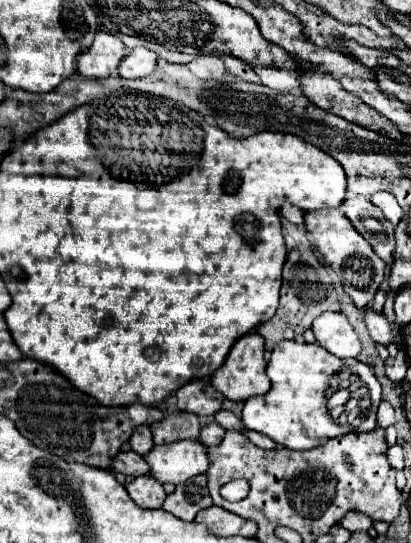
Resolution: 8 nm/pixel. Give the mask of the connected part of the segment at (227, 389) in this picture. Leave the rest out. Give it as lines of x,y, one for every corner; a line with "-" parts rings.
256,331
240,337
232,351
228,353
228,359
224,365
212,375
212,387
220,391
230,401
246,401
254,395
264,395
270,389
270,379
266,377
266,359
264,359
264,339

